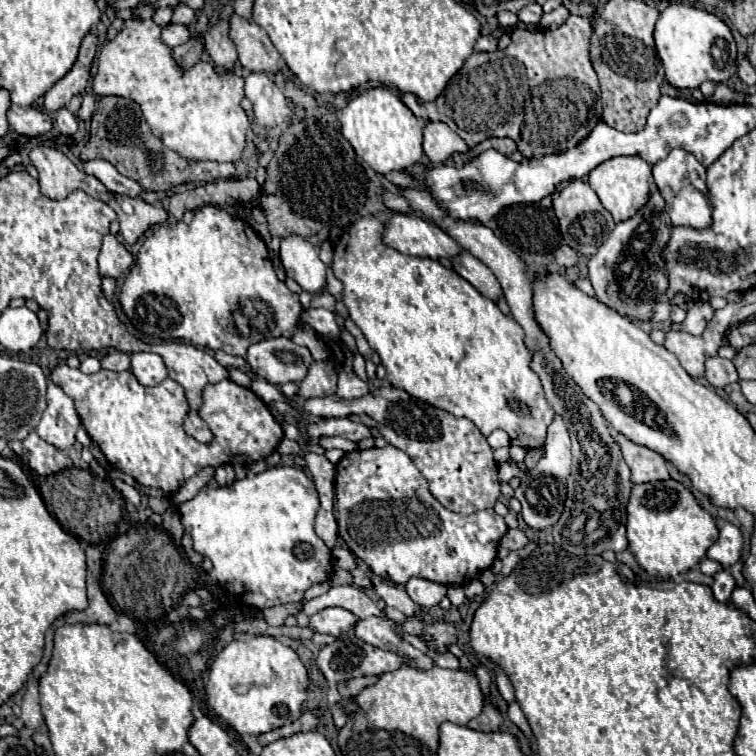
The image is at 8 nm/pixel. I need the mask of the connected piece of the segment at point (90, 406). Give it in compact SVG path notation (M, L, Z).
M63 364L51 372L51 380L73 398L87 434L97 442L113 468L133 476L141 486L161 488L167 494L177 492L203 468L217 468L221 464L251 466L267 458L283 438L283 428L271 416L265 402L249 388L231 380L203 388L203 404L197 412L213 432L209 444L201 444L185 434L183 420L191 408L183 386L171 378L157 386L141 386L131 372L101 368L97 374L83 374Z

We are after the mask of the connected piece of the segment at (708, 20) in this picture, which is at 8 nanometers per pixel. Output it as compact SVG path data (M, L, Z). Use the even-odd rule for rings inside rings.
M669 4L655 24L655 46L665 68L665 78L677 88L699 88L701 82L727 82L737 72L737 48L729 26L713 12Z

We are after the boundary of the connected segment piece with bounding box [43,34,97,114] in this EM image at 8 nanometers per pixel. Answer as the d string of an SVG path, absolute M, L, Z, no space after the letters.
M87 34L81 42L81 50L77 56L75 66L43 96L43 106L49 114L67 108L75 94L83 94L89 84L89 70L97 52L97 38Z

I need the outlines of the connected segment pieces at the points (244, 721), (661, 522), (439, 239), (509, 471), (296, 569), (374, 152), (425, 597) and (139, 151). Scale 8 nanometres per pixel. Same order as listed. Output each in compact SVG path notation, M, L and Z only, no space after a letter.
M251 636L247 640L233 640L229 642L213 660L209 668L209 680L207 680L207 704L215 710L217 716L221 716L233 730L239 734L265 734L273 728L291 724L301 716L301 706L307 698L307 670L293 648L281 644L273 636Z
M661 480L635 484L627 504L627 538L629 550L647 574L659 578L675 578L691 570L705 558L707 548L719 530L715 518L699 504L699 500L677 480Z
M393 214L385 222L383 242L393 250L421 258L451 258L461 252L447 232L413 214Z
M507 462L507 464L503 464L503 466L499 466L499 480L501 482L509 482L511 478L515 478L515 476L521 476L521 472L519 472L519 468L517 468L517 464L513 464L513 462Z
M297 466L267 468L253 478L235 480L231 486L225 488L205 486L193 500L179 506L181 522L193 538L193 548L213 562L213 568L205 574L209 588L211 584L221 584L243 604L255 606L259 610L299 602L307 588L329 580L333 560L331 550L313 530L317 510L319 494L315 490L315 484Z
M373 88L363 92L343 110L339 110L337 118L341 124L341 134L351 142L355 154L379 174L407 170L423 156L421 142L425 122L421 118L415 118L413 112L385 88Z
M411 578L411 580L405 584L405 590L407 590L409 598L411 598L417 606L423 606L423 608L437 606L437 604L441 602L441 598L447 594L447 586L435 584L435 582L423 580L423 578Z
M103 96L99 98L95 112L91 116L91 130L89 130L89 142L81 150L81 162L87 160L107 160L111 162L123 176L129 176L137 180L145 190L153 192L169 192L181 184L187 182L191 176L191 182L209 182L209 174L203 176L207 170L207 164L203 162L191 162L169 150L157 136L153 136L149 124L145 122L139 104L133 100L121 98L121 96Z

